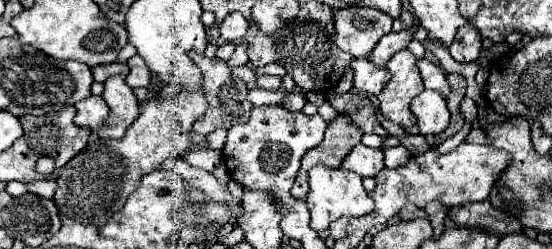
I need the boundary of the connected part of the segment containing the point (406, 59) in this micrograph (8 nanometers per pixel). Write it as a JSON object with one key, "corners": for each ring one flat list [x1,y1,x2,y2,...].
{"corners":[[400,50,386,66,392,72,392,78,378,96,380,112,390,122,408,130,416,124,416,118,410,112,410,102,424,90,418,58,410,50]]}

